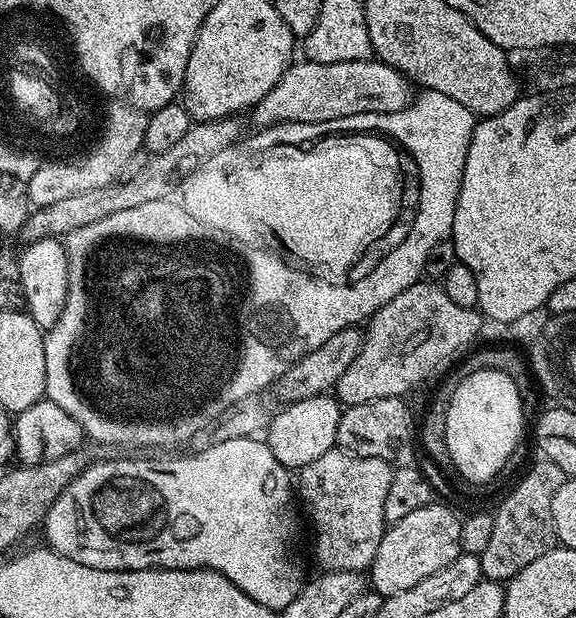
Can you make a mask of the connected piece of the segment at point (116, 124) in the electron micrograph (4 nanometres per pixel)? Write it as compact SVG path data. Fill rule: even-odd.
M115 101L110 106L112 115L110 130L107 130L107 138L103 139L102 144L98 146L98 150L94 153L88 151L83 160L48 161L43 166L34 168L32 180L28 183L26 198L32 200L35 207L53 205L53 201L62 201L65 197L73 197L73 193L85 193L88 189L101 189L101 185L116 182L119 179L121 168L129 162L129 157L133 157L133 153L144 150L143 141L147 132L148 116L129 103Z

